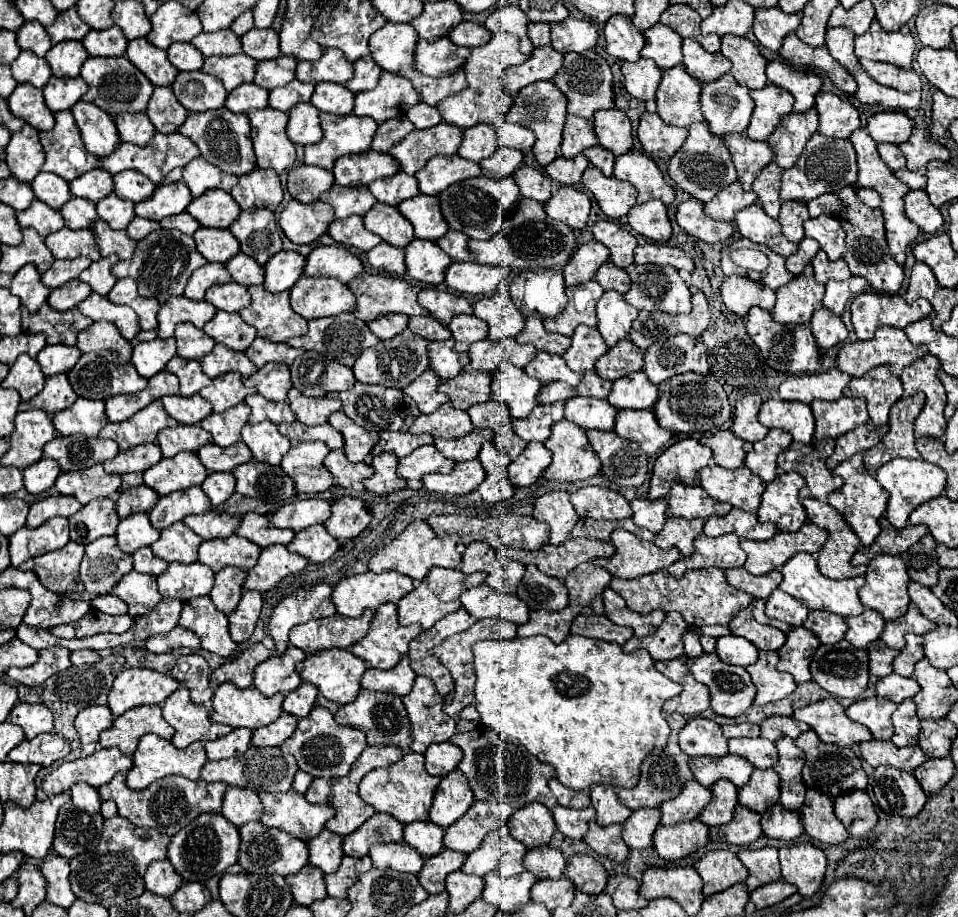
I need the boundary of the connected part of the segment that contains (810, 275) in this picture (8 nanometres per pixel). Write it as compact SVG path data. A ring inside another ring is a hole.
M808 264L802 274L776 290L772 318L780 324L806 324L810 322L812 312L822 306L822 296L824 284L814 280L814 270Z

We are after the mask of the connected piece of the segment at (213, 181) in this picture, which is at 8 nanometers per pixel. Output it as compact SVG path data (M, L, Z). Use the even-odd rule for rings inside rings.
M198 156L184 168L182 180L188 184L192 196L196 198L210 188L220 188L220 190L230 192L232 186L238 182L238 176L226 174L220 168L216 168L214 164L210 164L208 160L204 160L202 156Z

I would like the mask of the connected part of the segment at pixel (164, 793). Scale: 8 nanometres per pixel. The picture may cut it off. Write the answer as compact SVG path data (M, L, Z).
M116 774L108 784L100 788L102 798L110 798L118 806L118 814L128 818L136 826L160 828L160 832L174 836L180 828L192 822L200 812L220 812L222 796L228 786L224 782L204 782L204 780L188 780L182 776L166 776L148 786L144 792L136 792L126 786L126 776Z

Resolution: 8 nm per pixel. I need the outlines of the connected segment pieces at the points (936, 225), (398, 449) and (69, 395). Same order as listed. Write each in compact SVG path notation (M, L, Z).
M910 190L904 196L904 206L906 206L906 216L920 226L922 232L930 232L936 234L940 230L940 220L942 214L938 208L934 208L928 200L928 194L924 190Z
M382 432L380 442L374 446L372 456L378 456L382 452L394 452L398 458L408 456L412 450L424 444L432 444L434 438L430 434L410 434L410 432Z
M60 374L60 376L48 376L46 382L44 382L44 390L28 400L28 402L22 402L20 404L20 410L28 410L28 408L38 408L38 410L44 410L48 414L54 414L58 410L64 410L68 406L72 406L72 402L76 400L76 392L72 390L70 382L68 382L68 376L66 374Z

